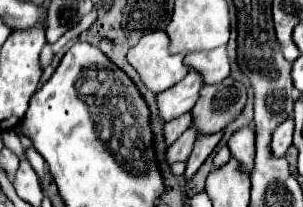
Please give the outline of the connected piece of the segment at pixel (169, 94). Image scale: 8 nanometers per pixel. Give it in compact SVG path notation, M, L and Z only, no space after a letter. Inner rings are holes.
M190 71L180 83L176 83L174 87L156 95L156 105L158 105L160 119L164 123L168 123L168 121L180 117L182 113L188 113L198 99L200 87L202 87L200 75Z

